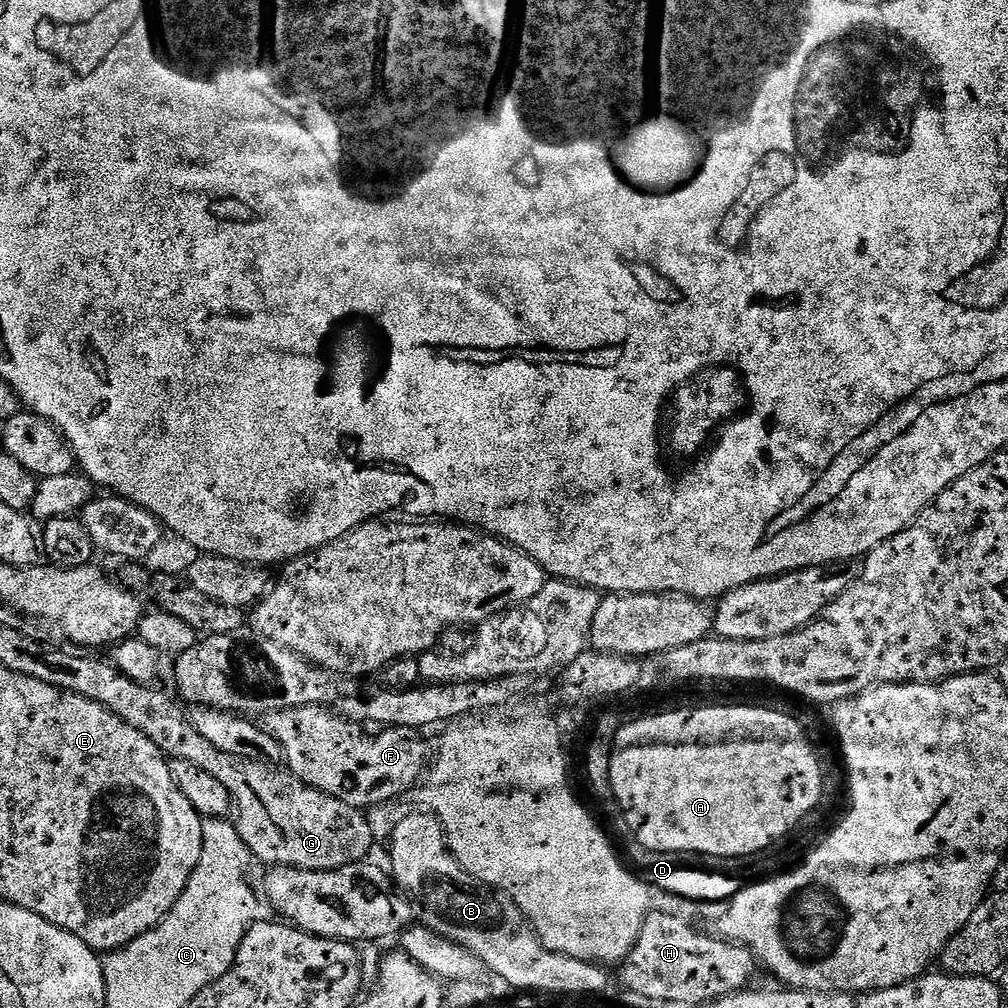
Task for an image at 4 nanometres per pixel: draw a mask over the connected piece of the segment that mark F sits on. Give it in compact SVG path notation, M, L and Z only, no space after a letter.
M324 706L287 708L270 712L266 727L280 744L287 771L304 784L322 790L361 810L400 796L425 775L430 764L430 744L415 728L369 730L357 721L345 720Z

